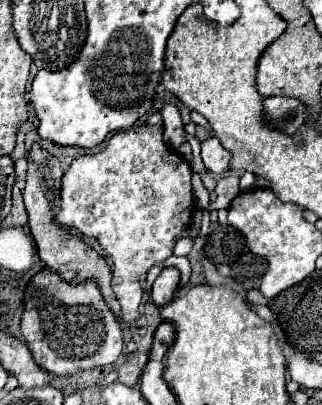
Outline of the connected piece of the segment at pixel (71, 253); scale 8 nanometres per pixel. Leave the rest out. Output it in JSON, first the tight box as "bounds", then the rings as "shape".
{"bounds":[23,145,121,321],"shape":[[[33,145],[29,151],[29,169],[27,169],[27,185],[23,189],[23,199],[25,199],[25,207],[29,213],[29,225],[31,225],[35,243],[37,243],[39,257],[49,269],[57,271],[59,277],[67,283],[85,283],[89,279],[95,279],[105,303],[115,313],[115,317],[121,321],[121,307],[111,289],[111,269],[107,261],[95,249],[91,249],[85,241],[71,235],[69,229],[55,223],[55,215],[61,203],[61,191],[59,191],[61,177],[63,177],[61,163],[53,155],[49,155],[49,151],[43,149],[41,145]]]}

